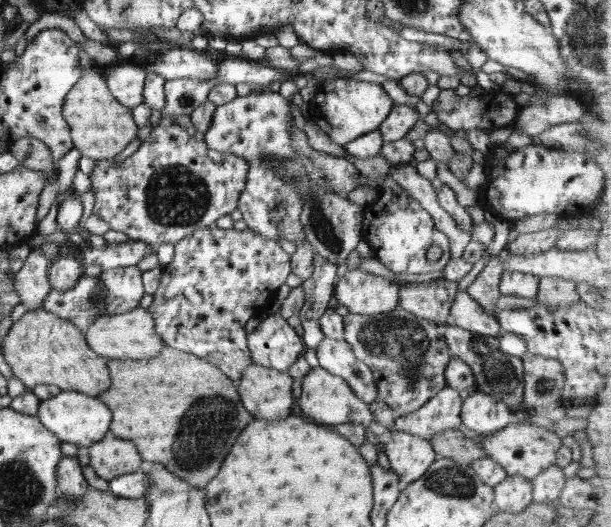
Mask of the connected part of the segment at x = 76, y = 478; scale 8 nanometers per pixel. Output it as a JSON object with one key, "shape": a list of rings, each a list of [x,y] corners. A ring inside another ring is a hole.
{"shape":[[[63,456],[63,460],[56,468],[56,476],[58,478],[57,489],[72,502],[82,499],[89,490],[89,483],[82,474],[82,467],[79,460]]]}

